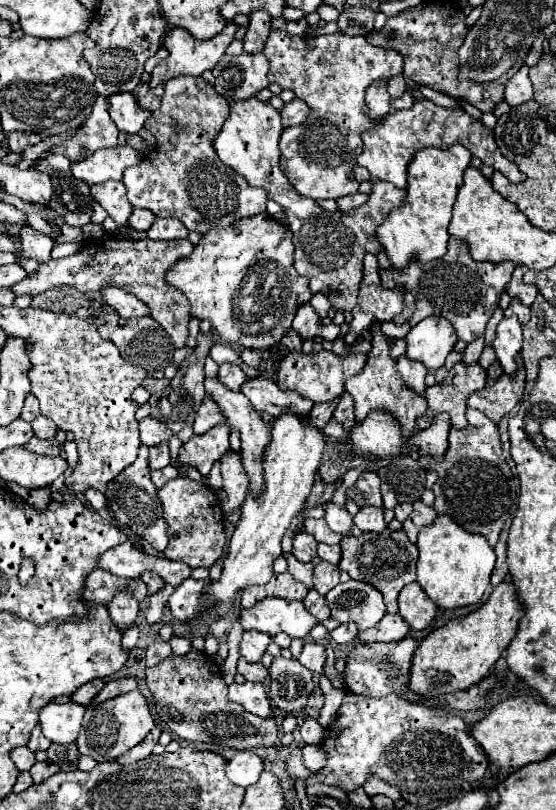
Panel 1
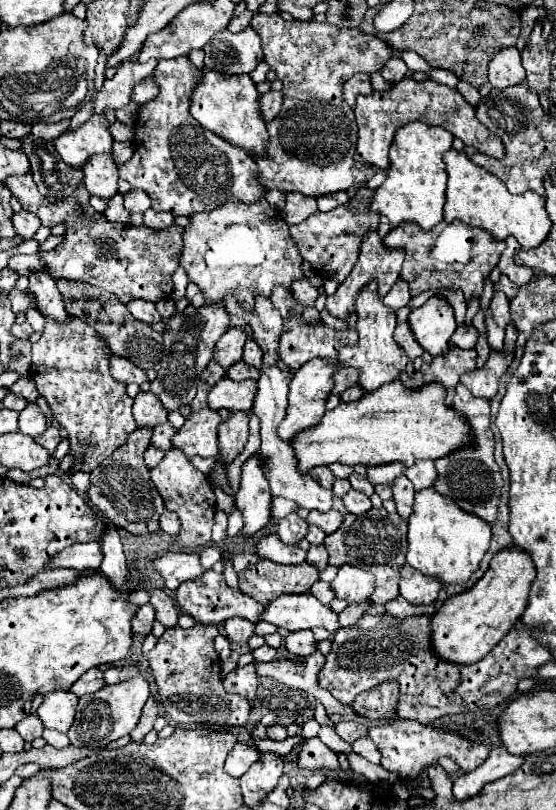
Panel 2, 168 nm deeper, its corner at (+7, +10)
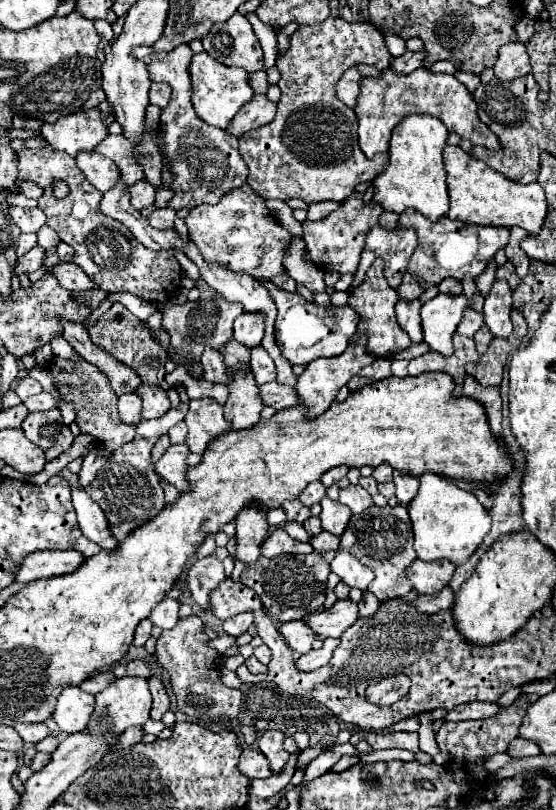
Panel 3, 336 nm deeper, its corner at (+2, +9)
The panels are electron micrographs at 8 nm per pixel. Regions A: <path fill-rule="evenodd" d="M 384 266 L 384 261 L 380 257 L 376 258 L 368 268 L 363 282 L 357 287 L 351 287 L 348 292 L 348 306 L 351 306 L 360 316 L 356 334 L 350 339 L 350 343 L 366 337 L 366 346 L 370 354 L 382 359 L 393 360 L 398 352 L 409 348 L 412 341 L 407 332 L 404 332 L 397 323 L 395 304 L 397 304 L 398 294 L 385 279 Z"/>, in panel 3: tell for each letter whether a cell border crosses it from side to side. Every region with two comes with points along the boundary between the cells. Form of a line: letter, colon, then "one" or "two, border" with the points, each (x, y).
A: one

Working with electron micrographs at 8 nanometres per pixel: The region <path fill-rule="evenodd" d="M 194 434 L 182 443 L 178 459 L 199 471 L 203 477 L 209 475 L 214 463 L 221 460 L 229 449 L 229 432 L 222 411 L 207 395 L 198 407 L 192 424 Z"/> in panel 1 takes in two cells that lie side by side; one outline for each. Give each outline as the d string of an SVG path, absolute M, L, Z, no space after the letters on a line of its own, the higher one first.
M207 395L201 406L198 407L196 417L192 424L194 434L202 434L209 431L216 425L226 424L225 416L222 416L222 411L218 408L217 404L214 404L210 395Z
M222 424L216 425L206 433L193 434L189 441L182 443L178 459L206 477L214 463L220 461L222 455L230 449L230 429L226 424Z

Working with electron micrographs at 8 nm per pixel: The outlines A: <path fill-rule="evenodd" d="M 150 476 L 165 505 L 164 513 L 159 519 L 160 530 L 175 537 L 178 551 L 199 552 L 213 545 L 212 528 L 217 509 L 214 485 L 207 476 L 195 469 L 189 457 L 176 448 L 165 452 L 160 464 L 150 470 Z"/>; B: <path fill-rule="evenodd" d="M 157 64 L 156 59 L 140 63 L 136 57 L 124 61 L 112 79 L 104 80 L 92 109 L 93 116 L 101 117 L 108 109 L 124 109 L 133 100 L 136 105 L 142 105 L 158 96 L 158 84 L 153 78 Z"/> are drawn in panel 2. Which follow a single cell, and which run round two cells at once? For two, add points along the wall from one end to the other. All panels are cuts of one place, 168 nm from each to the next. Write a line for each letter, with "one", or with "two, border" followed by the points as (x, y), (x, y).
A: two, border (165, 508), (171, 510), (179, 520), (180, 526), (175, 536)
B: two, border (152, 76), (144, 78), (133, 89), (133, 99)

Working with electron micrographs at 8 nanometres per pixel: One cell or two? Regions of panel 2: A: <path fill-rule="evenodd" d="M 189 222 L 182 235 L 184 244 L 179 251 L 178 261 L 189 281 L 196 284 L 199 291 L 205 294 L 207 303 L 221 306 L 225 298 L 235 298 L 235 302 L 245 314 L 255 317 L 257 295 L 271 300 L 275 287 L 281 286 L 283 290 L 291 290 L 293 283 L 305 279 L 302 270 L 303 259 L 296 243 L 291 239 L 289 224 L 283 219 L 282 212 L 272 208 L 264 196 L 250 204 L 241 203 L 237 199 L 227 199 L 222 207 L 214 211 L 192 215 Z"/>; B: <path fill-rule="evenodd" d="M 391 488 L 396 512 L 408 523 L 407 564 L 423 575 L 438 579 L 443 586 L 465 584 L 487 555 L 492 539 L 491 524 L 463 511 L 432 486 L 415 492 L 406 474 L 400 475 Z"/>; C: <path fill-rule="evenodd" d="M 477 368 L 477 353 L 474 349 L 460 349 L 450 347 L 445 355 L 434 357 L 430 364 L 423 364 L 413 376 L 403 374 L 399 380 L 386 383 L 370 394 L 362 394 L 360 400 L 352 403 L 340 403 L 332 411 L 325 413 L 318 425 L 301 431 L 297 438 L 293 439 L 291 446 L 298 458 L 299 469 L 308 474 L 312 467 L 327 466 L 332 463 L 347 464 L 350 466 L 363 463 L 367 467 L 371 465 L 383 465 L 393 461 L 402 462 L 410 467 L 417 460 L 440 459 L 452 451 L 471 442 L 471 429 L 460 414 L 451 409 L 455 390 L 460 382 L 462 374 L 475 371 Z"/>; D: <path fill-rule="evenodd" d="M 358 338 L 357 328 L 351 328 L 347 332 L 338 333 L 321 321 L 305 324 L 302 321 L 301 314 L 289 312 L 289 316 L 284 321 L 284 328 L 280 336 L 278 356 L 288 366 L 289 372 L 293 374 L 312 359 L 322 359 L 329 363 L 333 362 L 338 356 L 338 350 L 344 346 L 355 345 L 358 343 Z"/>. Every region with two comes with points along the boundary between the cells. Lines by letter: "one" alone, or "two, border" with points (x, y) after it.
A: one
B: two, border (415, 492), (413, 510), (407, 522)
C: two, border (399, 379), (411, 389), (438, 383), (446, 393), (444, 403), (450, 408)
D: one

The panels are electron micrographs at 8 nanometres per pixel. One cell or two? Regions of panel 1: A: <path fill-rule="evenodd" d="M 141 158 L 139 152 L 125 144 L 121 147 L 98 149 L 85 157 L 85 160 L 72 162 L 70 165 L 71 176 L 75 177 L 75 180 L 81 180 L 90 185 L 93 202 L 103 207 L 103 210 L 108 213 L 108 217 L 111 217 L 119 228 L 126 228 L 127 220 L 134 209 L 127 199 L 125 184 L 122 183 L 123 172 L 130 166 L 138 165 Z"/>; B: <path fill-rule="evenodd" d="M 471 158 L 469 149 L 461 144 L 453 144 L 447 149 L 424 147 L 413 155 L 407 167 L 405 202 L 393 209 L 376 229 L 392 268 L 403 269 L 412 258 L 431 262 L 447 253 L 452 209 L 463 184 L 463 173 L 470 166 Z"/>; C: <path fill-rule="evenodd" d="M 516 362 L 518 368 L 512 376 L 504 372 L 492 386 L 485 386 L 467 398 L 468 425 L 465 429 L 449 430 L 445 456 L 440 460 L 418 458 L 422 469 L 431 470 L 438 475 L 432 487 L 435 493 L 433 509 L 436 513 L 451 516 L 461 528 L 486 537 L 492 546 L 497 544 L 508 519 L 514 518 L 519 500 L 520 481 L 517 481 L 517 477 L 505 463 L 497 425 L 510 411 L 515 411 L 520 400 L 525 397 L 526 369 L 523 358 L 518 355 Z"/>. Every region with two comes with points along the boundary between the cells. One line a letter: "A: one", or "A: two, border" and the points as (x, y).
A: two, border (121, 181), (110, 179), (90, 186)
B: one
C: two, border (466, 408), (471, 407), (480, 410), (496, 424)

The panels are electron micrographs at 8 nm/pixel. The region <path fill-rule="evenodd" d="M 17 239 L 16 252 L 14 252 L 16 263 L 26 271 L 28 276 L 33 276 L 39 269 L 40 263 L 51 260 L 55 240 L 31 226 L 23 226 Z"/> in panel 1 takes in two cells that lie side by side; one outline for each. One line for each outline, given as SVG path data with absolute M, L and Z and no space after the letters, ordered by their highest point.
M23 226L17 239L22 243L22 255L25 258L34 259L40 263L51 260L54 241L49 235L33 229L31 226Z
M19 240L15 241L15 244L16 252L14 252L14 255L16 256L16 263L26 271L28 276L33 276L39 269L40 262L34 259L25 258L22 255L22 243L20 243Z

